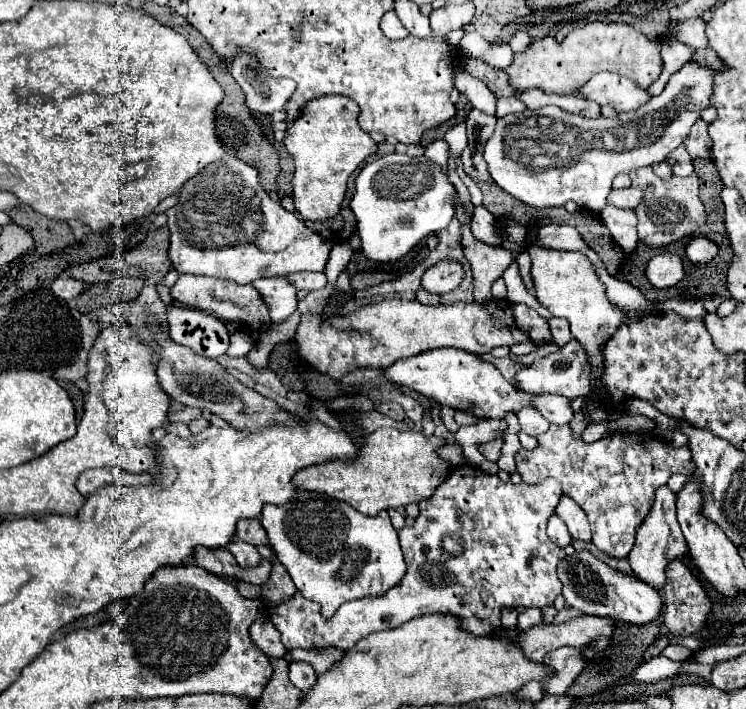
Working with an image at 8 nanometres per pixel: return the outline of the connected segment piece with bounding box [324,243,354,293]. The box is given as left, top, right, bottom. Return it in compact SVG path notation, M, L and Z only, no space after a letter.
M338 243L338 245L332 245L330 249L330 259L324 267L324 275L328 277L328 285L332 287L332 293L336 293L336 281L338 281L338 275L348 267L350 259L352 259L352 247L350 243Z

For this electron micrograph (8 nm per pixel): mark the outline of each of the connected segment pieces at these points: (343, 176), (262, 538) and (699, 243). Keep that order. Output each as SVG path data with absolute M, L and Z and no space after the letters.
M326 95L308 101L298 119L294 119L284 137L284 145L296 163L294 205L302 219L328 219L340 211L348 177L362 161L376 153L372 137L358 127L360 107L344 95Z
M244 519L238 521L238 529L236 535L240 541L246 541L250 545L266 545L266 531L260 523L260 519Z
M692 239L686 247L686 255L692 263L708 263L712 257L716 257L718 245L714 245L708 239Z

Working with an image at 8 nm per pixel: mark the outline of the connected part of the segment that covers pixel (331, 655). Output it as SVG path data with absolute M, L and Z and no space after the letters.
M326 647L326 649L294 649L292 651L292 659L294 661L304 661L310 663L316 673L324 673L326 669L330 669L334 665L336 659L340 659L344 655L342 649L336 647Z

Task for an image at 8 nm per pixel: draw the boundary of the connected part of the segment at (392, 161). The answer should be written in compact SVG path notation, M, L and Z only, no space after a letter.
M390 153L368 163L356 177L356 193L350 201L360 237L360 251L366 259L376 263L402 259L422 237L448 227L456 215L452 207L454 195L454 185L436 165L426 161L426 157Z

